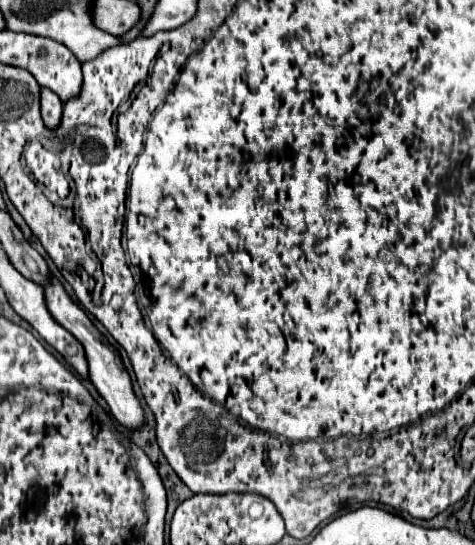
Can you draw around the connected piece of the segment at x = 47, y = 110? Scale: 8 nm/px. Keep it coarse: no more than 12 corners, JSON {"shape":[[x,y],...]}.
{"shape":[[41,87],[41,115],[49,129],[61,121],[61,99]]}

